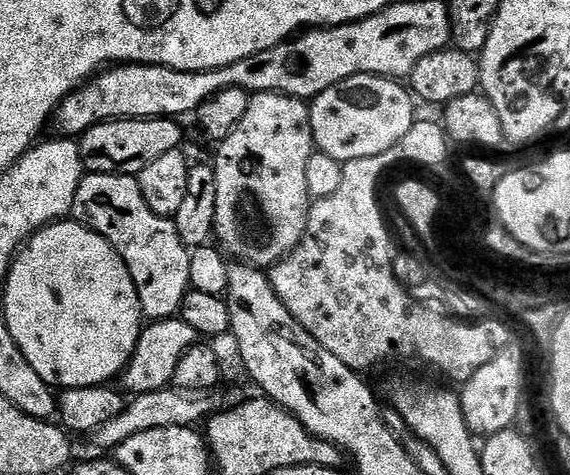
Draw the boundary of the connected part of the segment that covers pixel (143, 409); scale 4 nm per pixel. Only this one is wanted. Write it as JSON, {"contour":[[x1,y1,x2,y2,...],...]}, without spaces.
{"contour":[[168,388,157,392,145,392,144,394,134,395,124,405,121,416,117,416,117,420,109,420,109,424,101,424,101,428,95,430,93,441,101,449,113,452,121,444,125,444,125,440,129,440,129,436,137,436,137,432,149,432,153,428,194,427,216,413,215,396,211,392,181,390,178,388]]}

